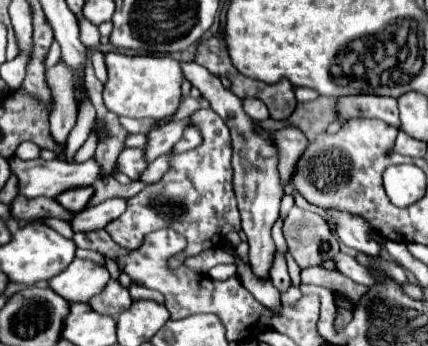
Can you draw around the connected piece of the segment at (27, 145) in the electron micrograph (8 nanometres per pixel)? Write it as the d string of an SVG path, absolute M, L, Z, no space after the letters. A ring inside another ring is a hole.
M24 142L24 146L20 144L20 148L16 150L16 156L22 160L32 160L40 156L40 148L34 142Z

